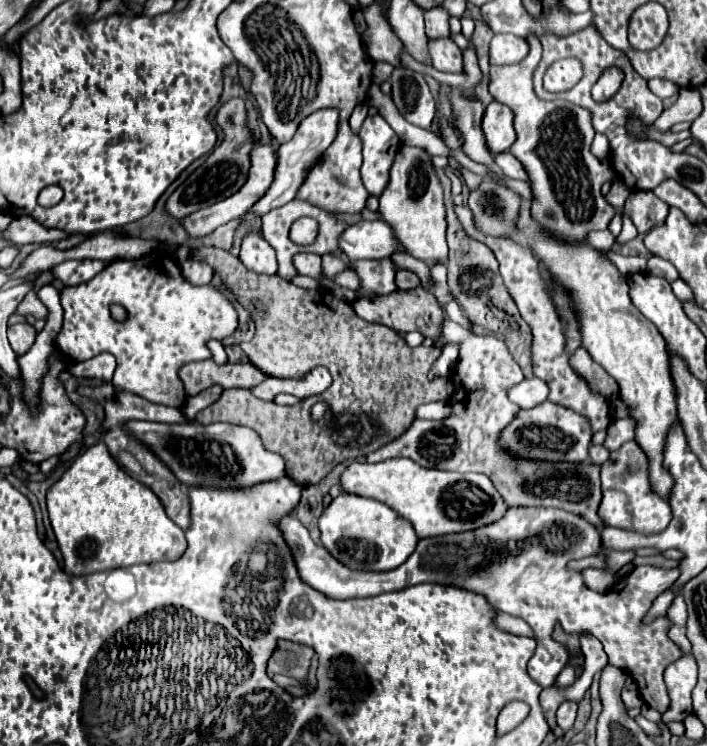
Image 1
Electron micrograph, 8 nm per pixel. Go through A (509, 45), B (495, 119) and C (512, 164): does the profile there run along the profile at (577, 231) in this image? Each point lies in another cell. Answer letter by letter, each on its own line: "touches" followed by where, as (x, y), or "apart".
A: touches (519, 61)
B: touches (513, 120)
C: touches (521, 163)

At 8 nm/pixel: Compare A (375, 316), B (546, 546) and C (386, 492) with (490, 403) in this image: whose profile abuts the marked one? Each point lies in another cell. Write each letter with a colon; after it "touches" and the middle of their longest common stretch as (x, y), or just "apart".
A: touches (441, 329)
B: touches (577, 515)
C: touches (446, 470)

